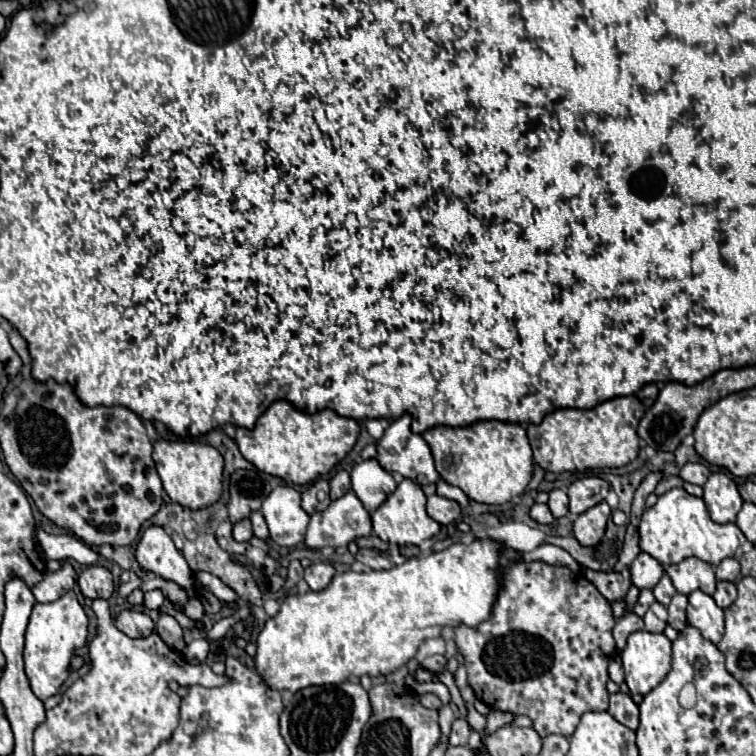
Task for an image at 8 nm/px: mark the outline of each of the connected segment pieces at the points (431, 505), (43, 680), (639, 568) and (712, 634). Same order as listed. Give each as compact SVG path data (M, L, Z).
M432 495L428 497L428 515L440 525L450 525L460 517L460 505L452 499Z
M68 591L54 603L34 605L30 615L30 623L26 629L26 645L24 645L24 671L30 681L34 693L46 701L52 697L60 685L70 675L70 661L76 649L82 649L88 643L88 617L78 603L74 591Z
M640 553L630 565L630 573L632 573L632 583L638 589L652 589L664 575L664 569L654 557L650 557L648 553Z
M702 591L688 595L688 623L696 627L704 639L714 645L722 639L724 633L724 611L714 603L714 599Z

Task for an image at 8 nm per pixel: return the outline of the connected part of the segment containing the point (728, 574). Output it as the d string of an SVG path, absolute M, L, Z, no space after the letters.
M724 559L714 571L720 581L736 581L736 577L740 577L740 565L736 559Z

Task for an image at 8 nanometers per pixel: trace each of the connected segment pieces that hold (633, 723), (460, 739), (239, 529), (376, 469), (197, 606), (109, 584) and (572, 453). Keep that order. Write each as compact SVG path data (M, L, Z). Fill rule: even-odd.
M616 693L610 695L610 707L608 713L620 721L622 725L626 725L628 729L636 729L638 727L638 705L630 699L630 695L626 693Z
M456 719L452 723L452 733L450 733L450 745L468 745L470 737L470 727L466 719Z
M242 519L234 525L234 539L236 541L250 541L252 539L252 523L248 519Z
M368 459L354 465L350 477L352 477L352 491L362 501L364 509L370 513L374 513L396 489L396 481L376 459Z
M190 599L184 605L184 613L186 613L186 617L190 617L194 621L200 621L204 617L204 607L202 607L202 603L198 599Z
M92 565L78 575L78 587L84 597L110 599L114 593L114 577L106 567Z
M636 395L608 399L594 409L558 409L548 413L542 423L528 425L528 439L534 451L534 461L552 473L624 467L638 457L640 437L636 427L644 417L644 405Z

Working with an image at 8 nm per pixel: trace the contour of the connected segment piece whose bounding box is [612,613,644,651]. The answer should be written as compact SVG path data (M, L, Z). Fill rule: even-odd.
M630 613L630 615L620 617L620 619L616 621L616 625L614 625L614 631L612 631L612 633L614 633L614 641L616 641L618 651L622 651L622 649L626 647L626 639L628 639L630 633L642 631L642 629L644 629L644 621L642 621L638 615Z

